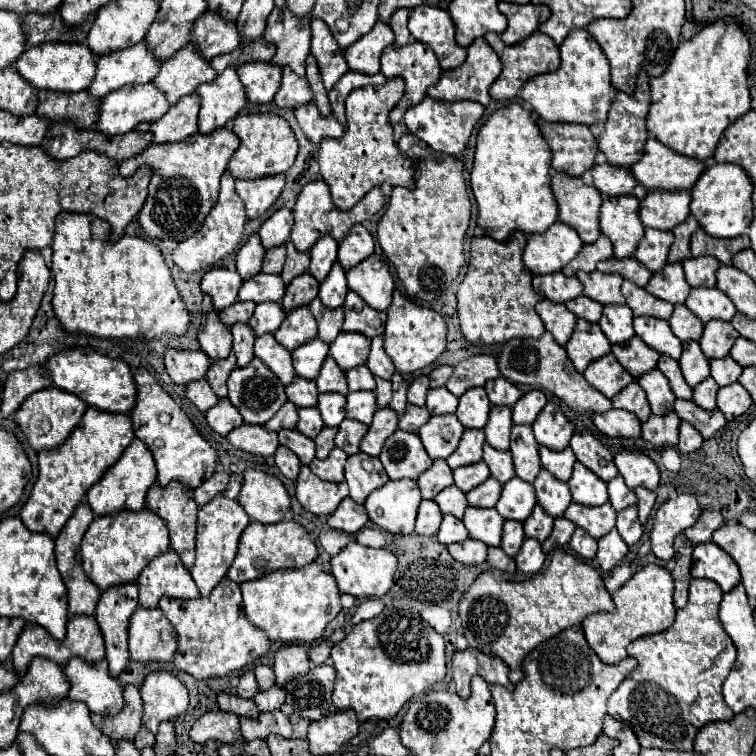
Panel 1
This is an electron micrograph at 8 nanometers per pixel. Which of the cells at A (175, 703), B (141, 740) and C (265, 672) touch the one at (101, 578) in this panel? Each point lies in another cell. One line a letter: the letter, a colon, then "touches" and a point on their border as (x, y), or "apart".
A: apart
B: apart
C: apart

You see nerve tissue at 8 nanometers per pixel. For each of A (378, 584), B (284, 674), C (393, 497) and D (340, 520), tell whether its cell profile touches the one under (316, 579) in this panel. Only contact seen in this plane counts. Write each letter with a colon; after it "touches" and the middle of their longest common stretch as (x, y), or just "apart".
A: touches (335, 580)
B: touches (297, 642)
C: apart
D: apart

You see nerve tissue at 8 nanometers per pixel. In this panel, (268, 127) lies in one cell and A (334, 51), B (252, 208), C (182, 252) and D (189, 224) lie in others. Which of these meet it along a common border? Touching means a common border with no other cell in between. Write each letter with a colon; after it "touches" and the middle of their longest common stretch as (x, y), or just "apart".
A: apart
B: touches (259, 178)
C: touches (230, 174)
D: touches (236, 150)

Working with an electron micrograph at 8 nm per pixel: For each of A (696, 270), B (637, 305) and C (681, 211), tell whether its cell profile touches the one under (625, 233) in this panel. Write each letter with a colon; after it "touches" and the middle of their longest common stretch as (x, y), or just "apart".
A: apart
B: apart
C: touches (639, 215)

